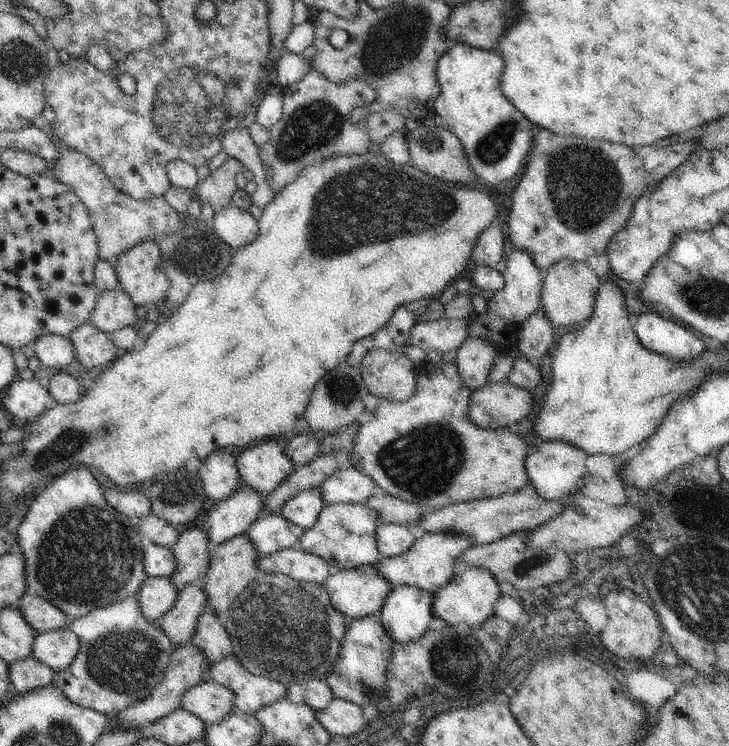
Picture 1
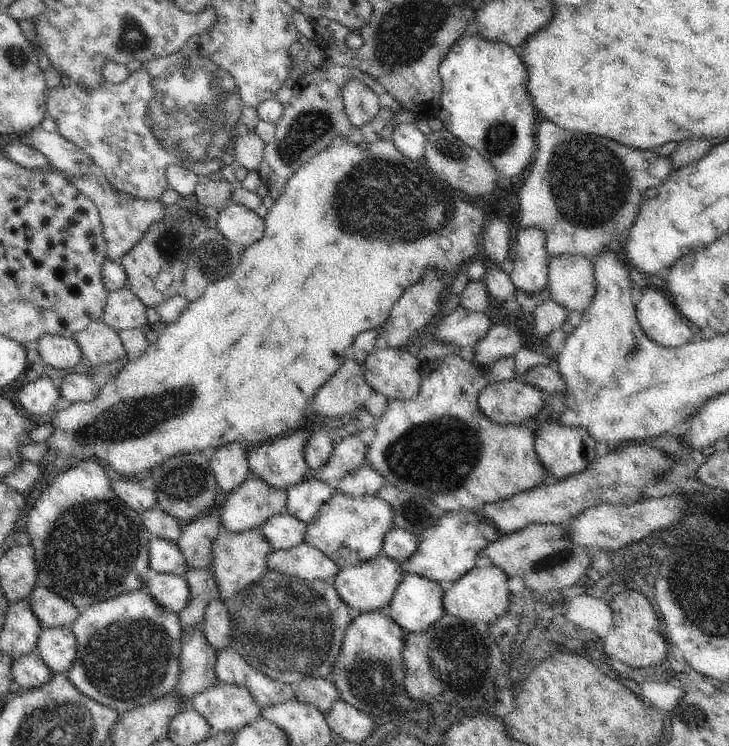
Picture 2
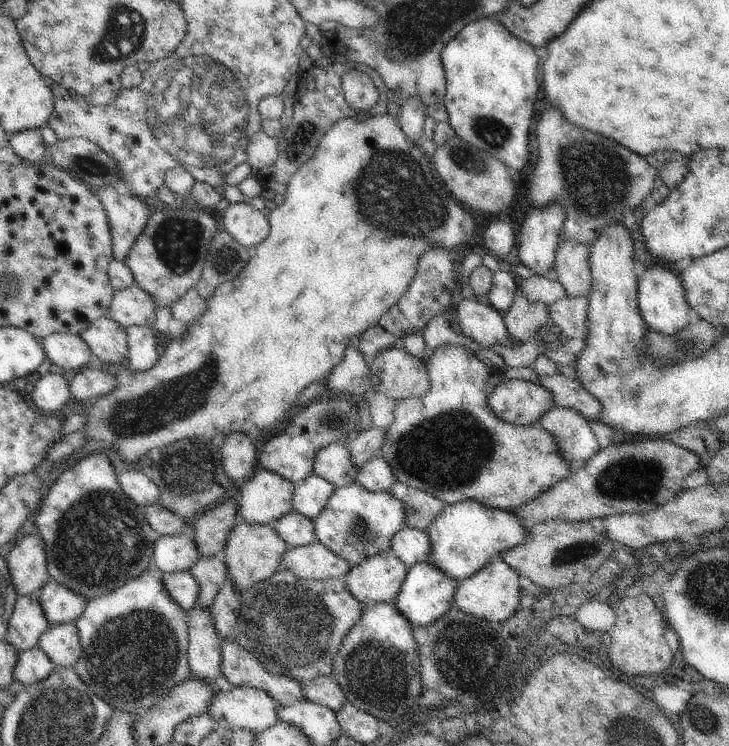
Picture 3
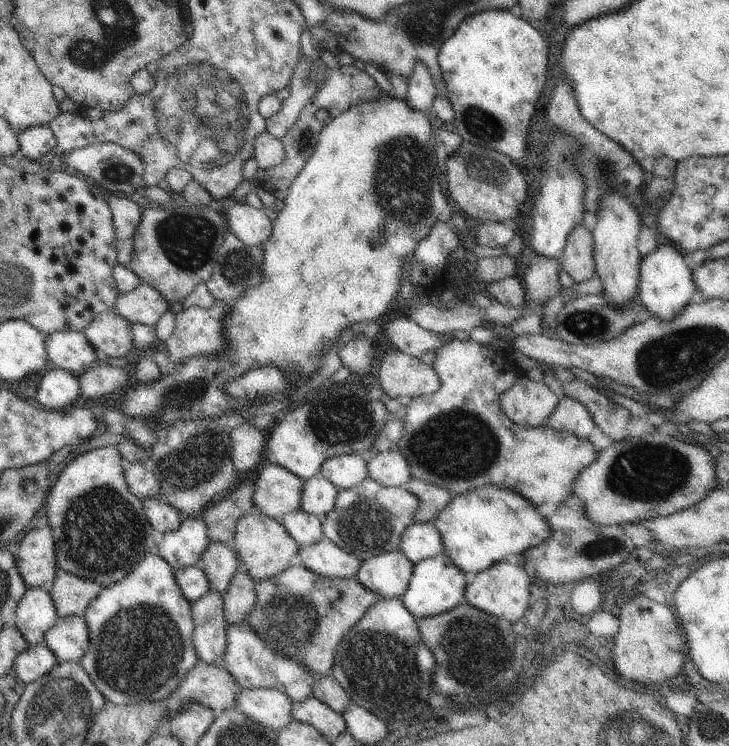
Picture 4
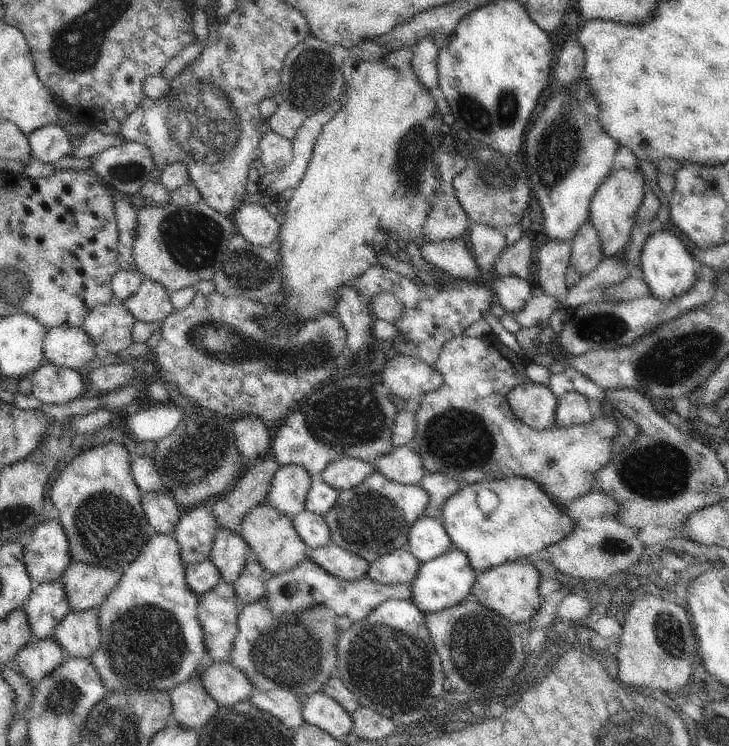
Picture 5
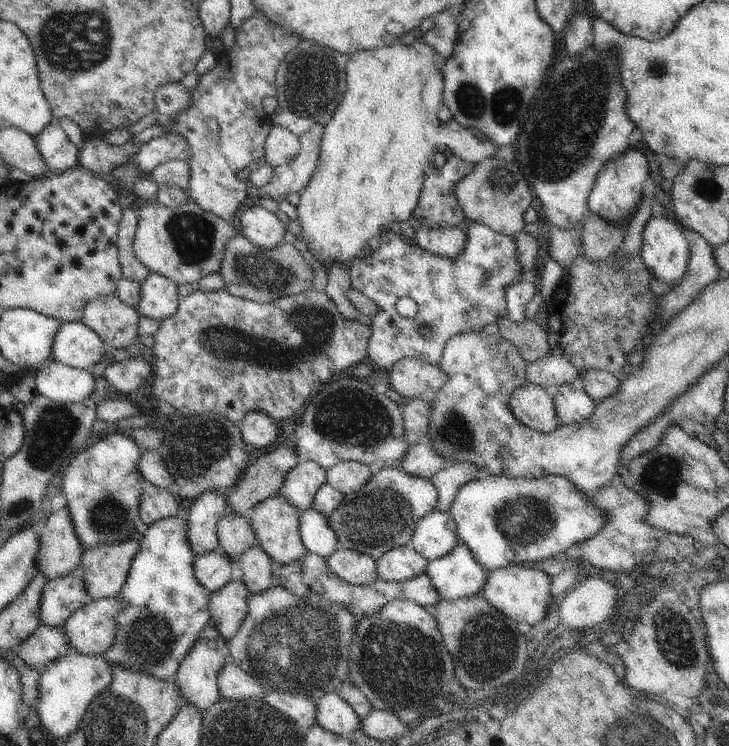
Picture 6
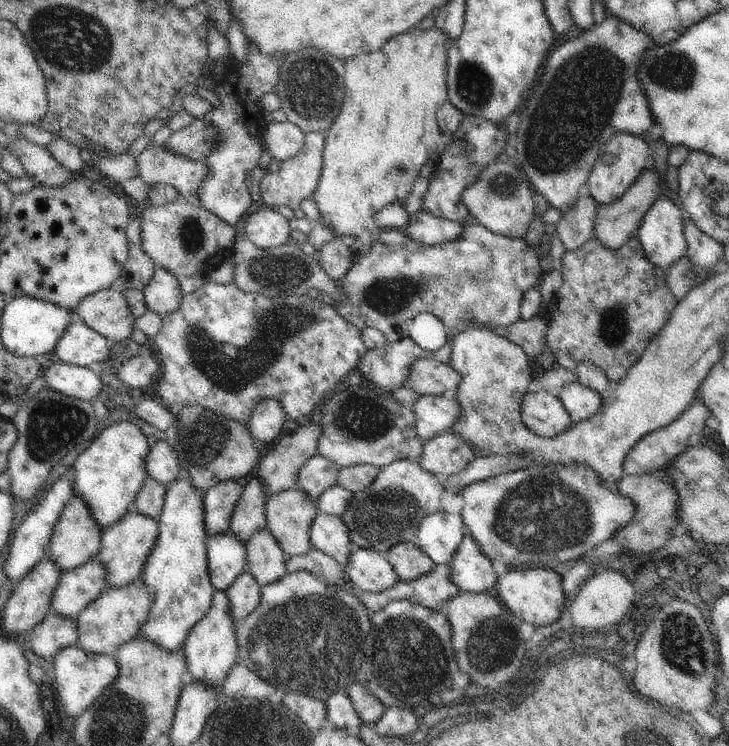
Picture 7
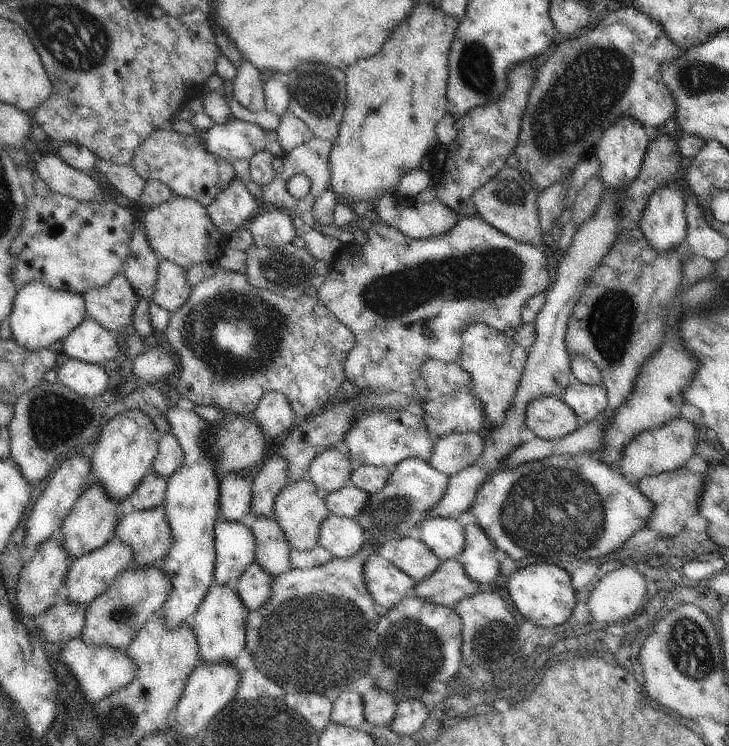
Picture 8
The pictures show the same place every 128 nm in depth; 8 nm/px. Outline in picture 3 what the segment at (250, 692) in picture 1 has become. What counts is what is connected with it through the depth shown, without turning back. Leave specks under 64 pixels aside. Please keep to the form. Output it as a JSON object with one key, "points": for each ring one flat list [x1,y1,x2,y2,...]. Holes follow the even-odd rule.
{"points":[[234,637,232,639,225,639,221,644,221,650,221,674,224,674,228,682,235,687,246,685,247,687,264,690,264,692,268,692,282,707,292,706,292,704,296,704,296,702,300,702,305,698,302,682,294,679,292,676,286,676,286,674,272,674,272,672,262,666,261,661,256,656,248,652,247,648,242,648,234,640]]}

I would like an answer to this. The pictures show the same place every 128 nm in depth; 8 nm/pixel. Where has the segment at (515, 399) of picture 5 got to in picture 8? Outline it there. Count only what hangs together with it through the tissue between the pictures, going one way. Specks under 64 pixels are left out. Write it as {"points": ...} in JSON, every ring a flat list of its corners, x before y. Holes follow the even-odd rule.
{"points":[[544,396,528,404,526,425,537,437,561,439,572,434,581,423,561,397]]}

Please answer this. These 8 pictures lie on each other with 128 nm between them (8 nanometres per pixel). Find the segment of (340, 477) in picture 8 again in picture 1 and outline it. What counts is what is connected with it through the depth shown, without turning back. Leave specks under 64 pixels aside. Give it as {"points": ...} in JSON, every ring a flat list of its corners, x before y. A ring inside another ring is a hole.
{"points":[[242,485,229,498,206,510,198,522,207,530,210,548,245,534,266,513,265,498]]}

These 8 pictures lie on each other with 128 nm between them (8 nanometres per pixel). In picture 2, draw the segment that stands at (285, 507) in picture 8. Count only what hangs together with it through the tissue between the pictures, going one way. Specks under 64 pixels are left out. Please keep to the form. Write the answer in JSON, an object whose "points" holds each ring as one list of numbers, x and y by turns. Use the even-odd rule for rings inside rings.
{"points":[[260,528,240,533,228,533,222,530,214,540,212,551,211,572,220,590,220,598,226,606,229,606,244,588,260,581,260,578,269,571,267,557,272,552,272,548,265,540]]}

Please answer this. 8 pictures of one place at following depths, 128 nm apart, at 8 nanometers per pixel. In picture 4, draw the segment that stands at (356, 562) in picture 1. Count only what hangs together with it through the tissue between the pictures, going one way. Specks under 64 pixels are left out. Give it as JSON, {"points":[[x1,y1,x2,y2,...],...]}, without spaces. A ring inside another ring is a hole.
{"points":[[368,476,362,482,339,491,334,508,322,517,322,532,338,548,365,561,398,549,402,534,414,523,419,504,418,496,407,490,406,486,382,486]]}

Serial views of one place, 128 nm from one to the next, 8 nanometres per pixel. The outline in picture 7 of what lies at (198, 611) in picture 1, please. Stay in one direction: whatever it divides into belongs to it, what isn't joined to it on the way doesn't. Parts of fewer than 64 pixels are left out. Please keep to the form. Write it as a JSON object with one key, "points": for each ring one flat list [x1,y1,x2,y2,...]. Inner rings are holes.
{"points":[[251,475,244,485,244,492,232,512,230,530,242,544,266,526,266,490,258,476]]}

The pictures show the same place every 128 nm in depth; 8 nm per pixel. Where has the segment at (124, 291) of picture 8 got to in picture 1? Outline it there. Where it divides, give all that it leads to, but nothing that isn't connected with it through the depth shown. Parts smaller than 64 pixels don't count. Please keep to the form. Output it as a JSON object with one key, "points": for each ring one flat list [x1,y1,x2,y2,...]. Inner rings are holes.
{"points":[[90,322,76,328,68,338,72,342,75,359,88,369,88,372,92,368,107,366,121,354,109,340,108,334,92,327]]}

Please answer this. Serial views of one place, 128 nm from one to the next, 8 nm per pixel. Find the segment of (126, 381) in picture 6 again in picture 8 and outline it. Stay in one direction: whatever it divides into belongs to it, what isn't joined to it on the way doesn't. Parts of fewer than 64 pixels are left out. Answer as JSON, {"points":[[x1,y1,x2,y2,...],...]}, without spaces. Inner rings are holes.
{"points":[[163,347,147,348,134,360,132,372,141,382,155,384,160,378,168,378,176,368,179,368,173,356,174,352,170,353]]}

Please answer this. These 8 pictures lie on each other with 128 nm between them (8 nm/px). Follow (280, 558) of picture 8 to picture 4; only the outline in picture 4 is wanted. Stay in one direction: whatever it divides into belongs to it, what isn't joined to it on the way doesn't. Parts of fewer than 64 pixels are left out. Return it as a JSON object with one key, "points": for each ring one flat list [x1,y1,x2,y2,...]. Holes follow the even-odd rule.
{"points":[[244,564,239,566,238,572,232,578,232,582,223,596,224,616,226,616,226,624,228,625,242,622,254,610,256,582,250,578]]}

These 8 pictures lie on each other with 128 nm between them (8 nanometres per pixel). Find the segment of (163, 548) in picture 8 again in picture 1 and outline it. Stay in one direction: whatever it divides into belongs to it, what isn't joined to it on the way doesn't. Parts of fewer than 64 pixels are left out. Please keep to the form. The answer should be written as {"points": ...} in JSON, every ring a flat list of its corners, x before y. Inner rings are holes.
{"points":[[26,592,18,600,17,607,23,620,35,634,63,629,70,623,64,612,30,592]]}

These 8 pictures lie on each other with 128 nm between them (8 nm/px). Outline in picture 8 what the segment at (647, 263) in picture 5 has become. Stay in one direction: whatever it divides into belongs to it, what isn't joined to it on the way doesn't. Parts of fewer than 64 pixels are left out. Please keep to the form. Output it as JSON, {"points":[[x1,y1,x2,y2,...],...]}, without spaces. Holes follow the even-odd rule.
{"points":[[676,183,662,186,650,196,642,212,639,227,658,254,676,250,686,240,688,224,684,197]]}

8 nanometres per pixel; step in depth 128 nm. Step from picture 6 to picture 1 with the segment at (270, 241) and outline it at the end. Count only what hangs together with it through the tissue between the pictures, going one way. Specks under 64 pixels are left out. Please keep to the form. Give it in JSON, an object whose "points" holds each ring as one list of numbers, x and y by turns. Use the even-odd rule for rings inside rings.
{"points":[[227,205,211,221,214,233,228,247,244,248,258,237,259,225,247,211]]}

